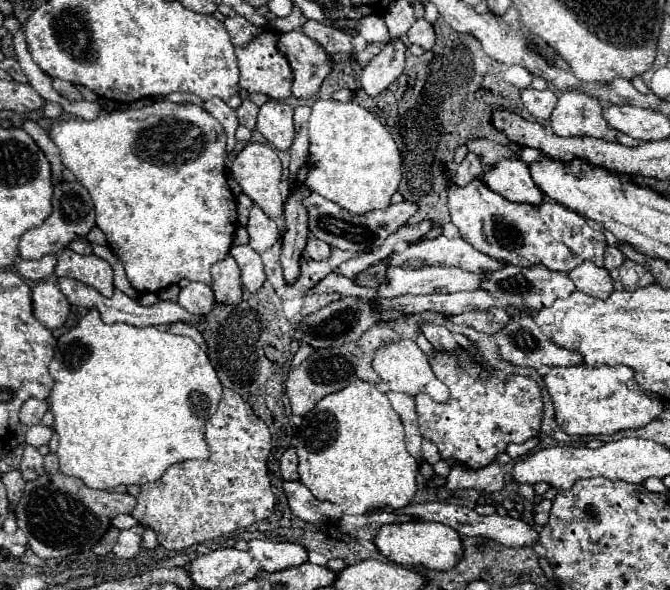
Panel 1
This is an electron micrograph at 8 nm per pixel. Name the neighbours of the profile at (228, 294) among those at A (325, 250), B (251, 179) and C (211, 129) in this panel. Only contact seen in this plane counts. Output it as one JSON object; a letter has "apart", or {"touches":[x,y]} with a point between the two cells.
{"A":"apart","B":"apart","C":{"touches":[213,264]}}

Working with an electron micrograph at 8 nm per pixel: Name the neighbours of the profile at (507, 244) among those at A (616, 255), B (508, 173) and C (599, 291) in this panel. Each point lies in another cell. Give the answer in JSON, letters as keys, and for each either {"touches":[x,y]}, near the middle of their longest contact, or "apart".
{"A":{"touches":[604,255]},"B":{"touches":[508,198]},"C":{"touches":[583,262]}}

